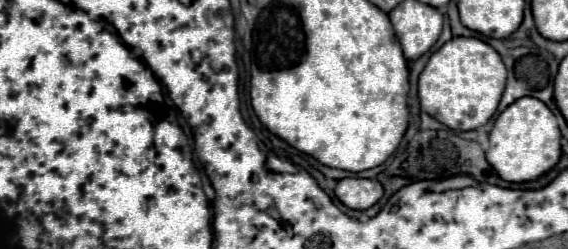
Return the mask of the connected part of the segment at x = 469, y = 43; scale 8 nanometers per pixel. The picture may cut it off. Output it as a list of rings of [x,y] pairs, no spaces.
[[[453,37],[437,49],[419,75],[421,109],[455,131],[485,125],[497,111],[507,71],[499,53],[477,37]]]

